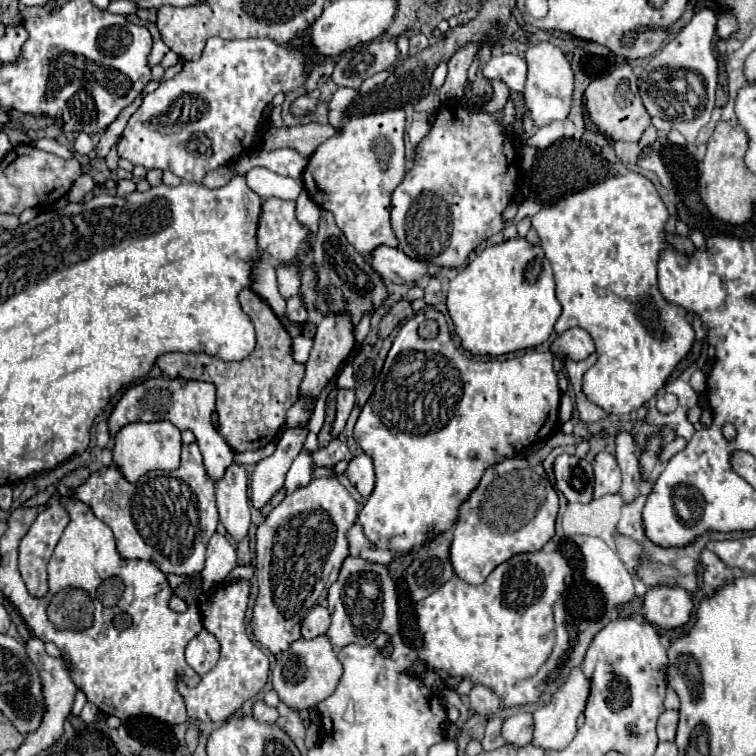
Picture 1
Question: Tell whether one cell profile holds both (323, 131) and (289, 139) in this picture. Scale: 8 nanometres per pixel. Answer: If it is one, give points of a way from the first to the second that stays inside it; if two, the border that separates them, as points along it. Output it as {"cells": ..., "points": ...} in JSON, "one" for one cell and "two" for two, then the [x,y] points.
{"cells":"one","points":[[306,136]]}

